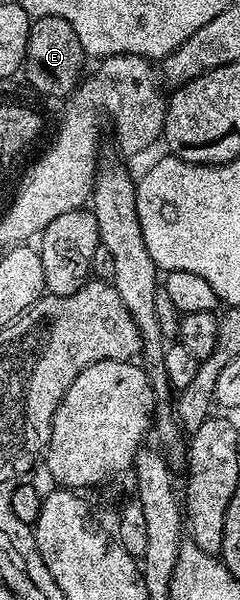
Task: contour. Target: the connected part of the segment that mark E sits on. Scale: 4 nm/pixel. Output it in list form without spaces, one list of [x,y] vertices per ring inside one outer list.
[[[42,17],[32,20],[30,37],[24,54],[22,75],[40,95],[49,95],[52,99],[67,100],[80,85],[85,74],[86,56],[82,49],[82,41],[78,41],[78,33],[70,26],[70,21],[62,21],[62,17]]]

